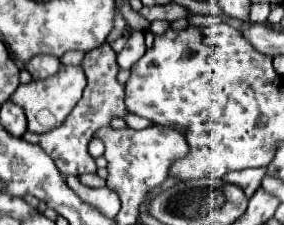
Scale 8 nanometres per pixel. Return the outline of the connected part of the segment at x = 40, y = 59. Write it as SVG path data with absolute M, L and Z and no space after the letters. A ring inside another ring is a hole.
M37 55L25 65L25 69L33 75L33 79L45 79L49 75L57 75L57 71L61 69L61 61L53 55Z

